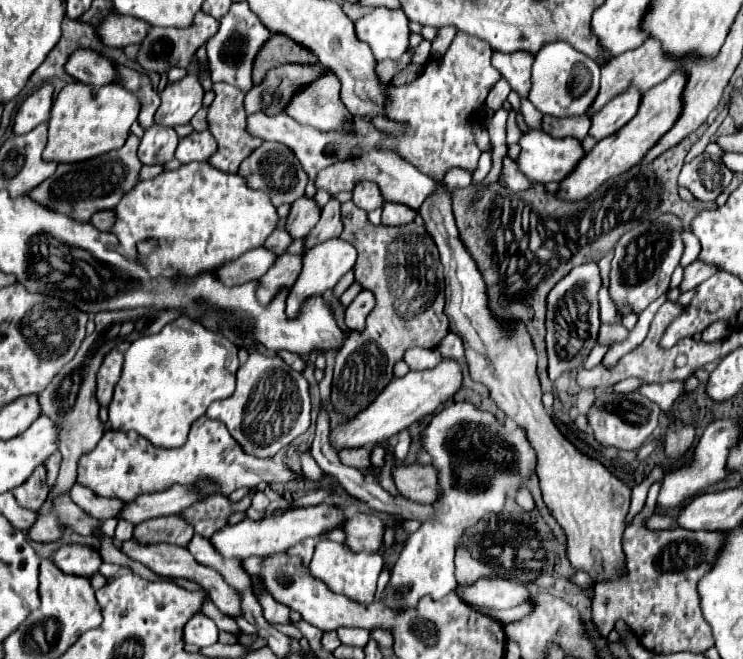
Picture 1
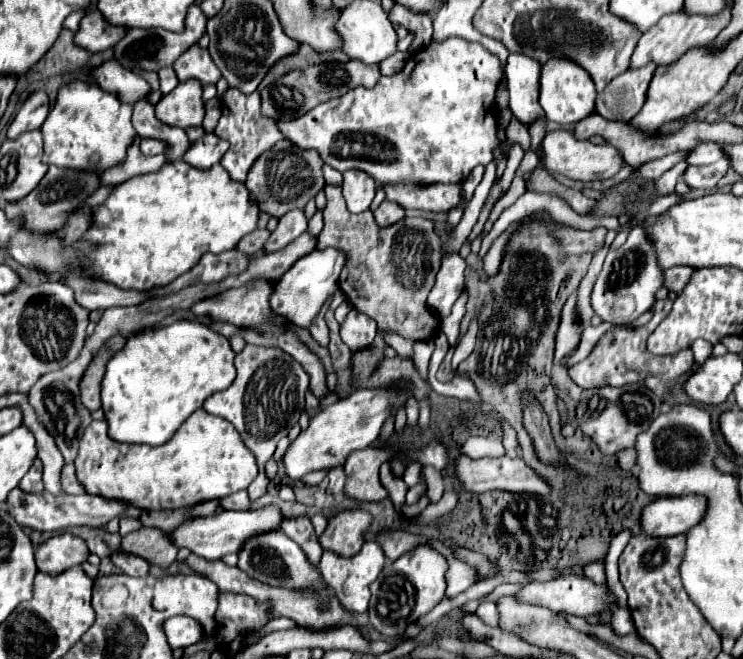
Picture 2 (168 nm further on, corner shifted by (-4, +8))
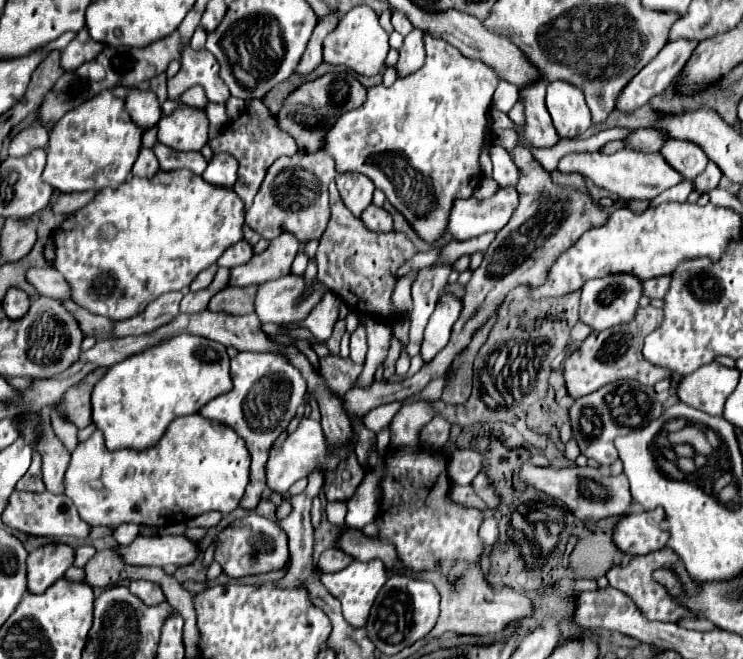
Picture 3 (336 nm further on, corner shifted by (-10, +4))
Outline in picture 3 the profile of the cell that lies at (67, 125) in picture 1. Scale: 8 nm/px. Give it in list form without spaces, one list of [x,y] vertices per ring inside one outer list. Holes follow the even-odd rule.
[[[109,90],[99,92],[95,98],[83,102],[83,106],[67,112],[51,130],[49,146],[47,146],[47,166],[43,172],[43,182],[47,182],[53,190],[59,192],[99,192],[105,186],[119,186],[131,176],[133,162],[141,150],[143,130],[133,124],[133,120],[125,112],[123,100],[115,98]]]

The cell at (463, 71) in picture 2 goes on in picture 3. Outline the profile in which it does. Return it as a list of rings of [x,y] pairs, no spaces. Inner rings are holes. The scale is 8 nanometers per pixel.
[[[425,32],[423,42],[427,50],[425,66],[405,78],[397,78],[389,88],[369,88],[365,104],[357,110],[345,112],[329,130],[325,136],[325,150],[335,158],[337,166],[353,166],[353,172],[361,172],[373,180],[373,184],[385,192],[393,208],[401,212],[419,234],[419,238],[433,244],[447,234],[447,216],[455,198],[469,198],[479,188],[479,150],[483,146],[489,148],[491,144],[487,112],[499,78],[487,64],[465,58],[455,46],[443,42],[443,38],[435,38]]]

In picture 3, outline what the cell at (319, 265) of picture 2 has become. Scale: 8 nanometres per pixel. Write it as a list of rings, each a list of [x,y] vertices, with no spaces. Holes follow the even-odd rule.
[[[287,274],[283,278],[265,282],[257,288],[255,314],[259,320],[271,324],[287,324],[305,320],[313,306],[321,300],[319,290],[311,298],[303,298],[305,282],[303,276]]]

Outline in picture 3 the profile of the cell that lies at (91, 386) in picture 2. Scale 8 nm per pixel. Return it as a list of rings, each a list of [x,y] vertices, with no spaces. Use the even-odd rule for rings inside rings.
[[[99,368],[93,370],[91,374],[87,374],[87,378],[83,378],[83,382],[71,386],[71,390],[67,390],[67,394],[61,398],[61,402],[57,404],[63,410],[63,416],[75,424],[79,430],[91,424],[91,390],[93,386],[103,378],[107,370]]]

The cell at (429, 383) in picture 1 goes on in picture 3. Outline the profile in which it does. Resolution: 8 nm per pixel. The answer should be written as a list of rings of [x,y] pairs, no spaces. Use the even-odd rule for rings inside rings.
[[[303,418],[299,422],[299,426],[295,428],[295,432],[287,434],[287,438],[283,440],[281,446],[271,446],[269,450],[269,460],[267,460],[267,470],[265,470],[265,484],[271,492],[277,492],[277,494],[287,494],[289,486],[301,478],[307,478],[307,474],[315,468],[315,466],[321,466],[321,470],[335,470],[337,464],[341,460],[345,460],[347,456],[347,450],[341,450],[337,456],[331,456],[329,454],[329,448],[327,448],[327,442],[325,442],[325,434],[321,430],[321,424],[317,420],[311,420],[311,418]]]

